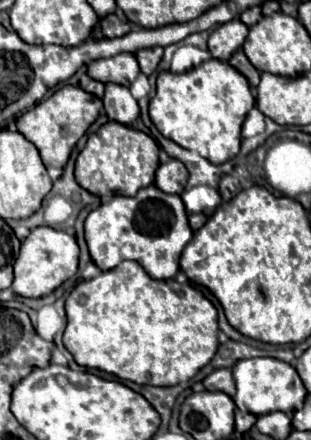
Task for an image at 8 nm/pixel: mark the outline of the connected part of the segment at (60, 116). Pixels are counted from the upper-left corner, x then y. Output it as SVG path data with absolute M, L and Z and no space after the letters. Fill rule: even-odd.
M66 84L60 90L56 90L50 98L38 102L32 110L24 112L16 122L18 122L18 130L40 150L42 162L48 168L50 166L62 168L68 162L74 144L82 138L82 134L98 118L100 108L102 108L102 100L98 96L92 96L90 92L84 92L84 88L80 88L80 86ZM60 126L68 126L70 136L62 136Z

